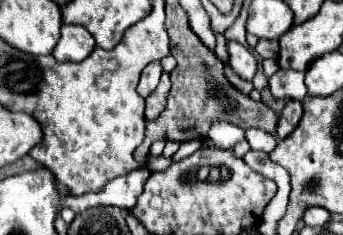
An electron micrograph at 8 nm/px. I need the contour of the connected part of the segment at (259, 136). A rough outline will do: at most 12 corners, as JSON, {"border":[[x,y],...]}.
{"border":[[246,129],[252,149],[270,153],[278,145],[274,133]]}

